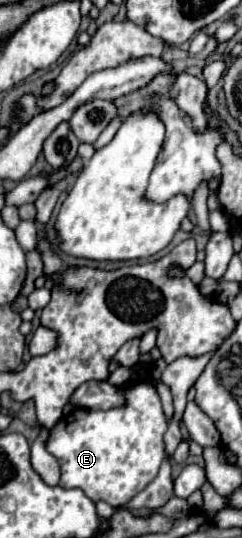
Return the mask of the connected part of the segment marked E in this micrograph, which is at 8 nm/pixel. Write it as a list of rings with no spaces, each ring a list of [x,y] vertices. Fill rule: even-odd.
[[[154,363],[142,365],[144,375],[122,387],[122,391],[128,391],[126,405],[106,411],[74,409],[52,427],[46,447],[60,463],[60,487],[76,487],[92,501],[106,501],[112,507],[122,507],[154,481],[166,457],[164,433],[168,429],[168,419],[152,383],[152,367]]]

